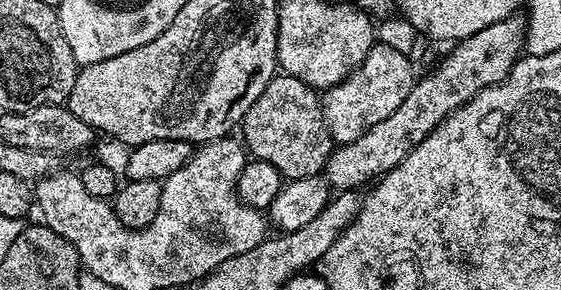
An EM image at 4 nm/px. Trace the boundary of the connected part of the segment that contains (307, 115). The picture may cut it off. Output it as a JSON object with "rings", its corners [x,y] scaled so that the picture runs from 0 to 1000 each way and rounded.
{"rings":[[[504,252],[490,255],[463,338],[437,390],[428,466],[440,524],[455,552],[492,576],[508,621],[569,607],[595,517],[569,317],[538,276]]]}

